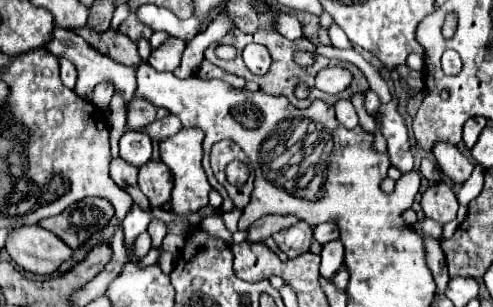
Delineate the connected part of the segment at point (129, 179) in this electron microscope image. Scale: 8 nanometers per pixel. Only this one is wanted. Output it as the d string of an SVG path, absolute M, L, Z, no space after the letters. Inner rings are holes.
M120 157L114 159L110 163L110 177L112 181L118 185L118 187L126 187L126 185L136 185L136 175L138 175L138 169L134 165L128 165L124 163Z

